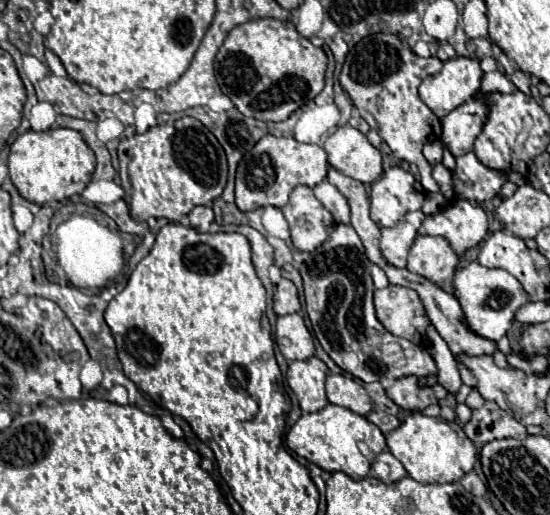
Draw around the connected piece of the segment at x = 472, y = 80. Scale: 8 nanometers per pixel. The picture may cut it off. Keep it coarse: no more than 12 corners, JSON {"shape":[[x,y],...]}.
{"shape":[[456,56],[418,92],[444,118],[480,90],[478,58]]}

